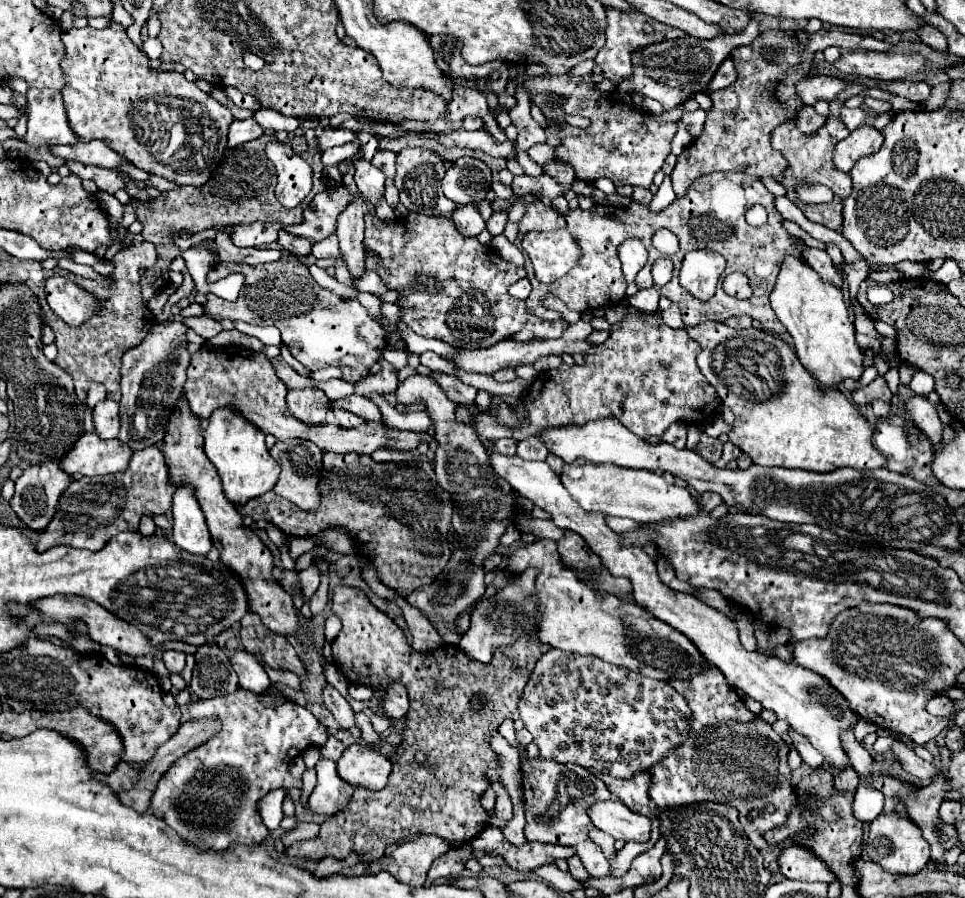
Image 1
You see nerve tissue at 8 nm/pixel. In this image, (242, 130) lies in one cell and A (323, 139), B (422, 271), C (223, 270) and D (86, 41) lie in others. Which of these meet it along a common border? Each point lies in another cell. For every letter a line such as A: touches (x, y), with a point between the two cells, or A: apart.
A: apart
B: apart
C: apart
D: touches (227, 133)

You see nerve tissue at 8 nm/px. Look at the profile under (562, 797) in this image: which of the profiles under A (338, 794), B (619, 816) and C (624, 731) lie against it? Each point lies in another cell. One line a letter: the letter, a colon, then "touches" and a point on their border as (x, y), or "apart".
A: apart
B: touches (592, 804)
C: touches (568, 762)

